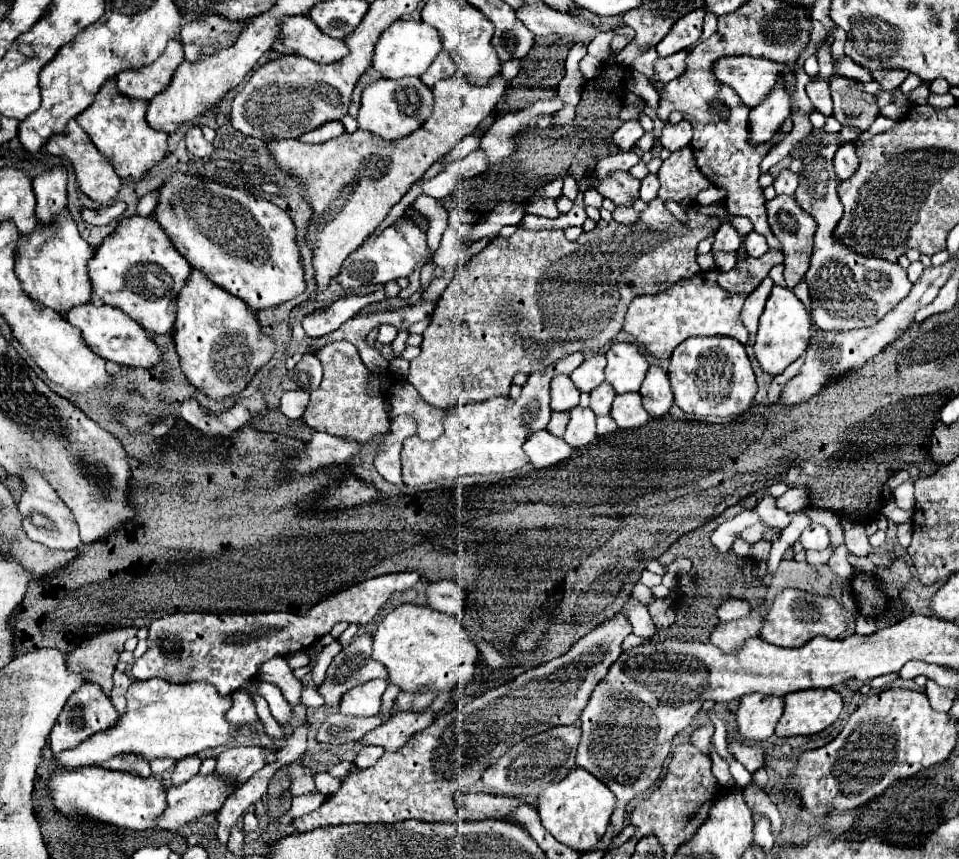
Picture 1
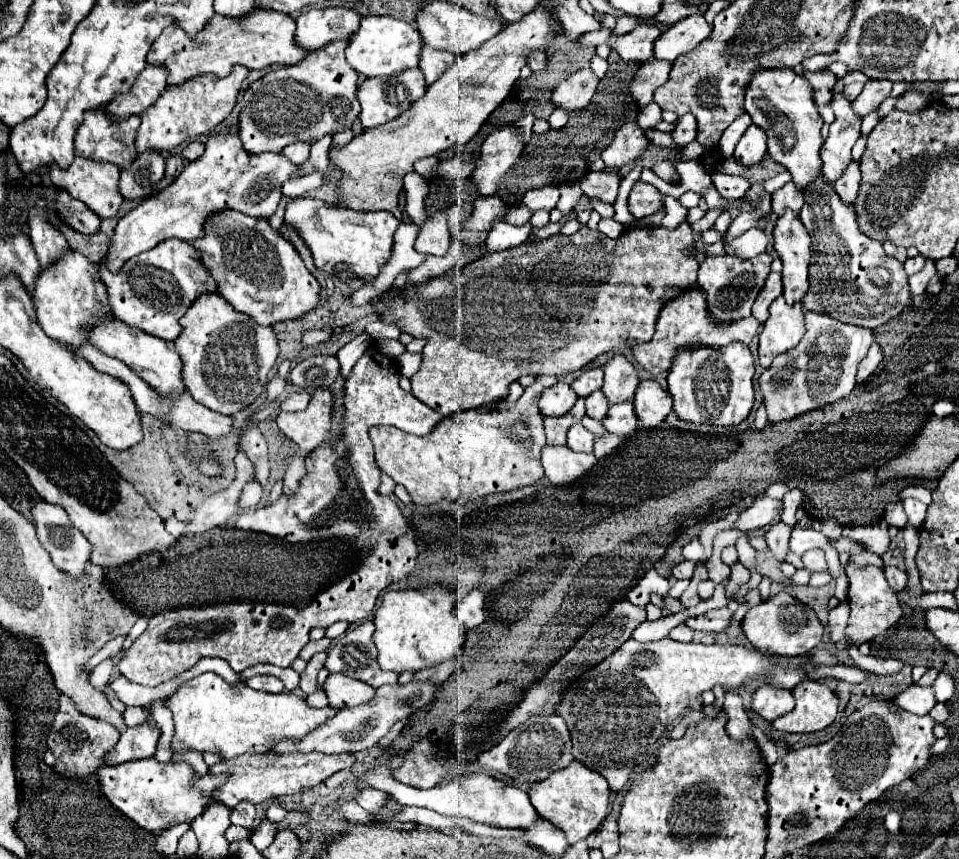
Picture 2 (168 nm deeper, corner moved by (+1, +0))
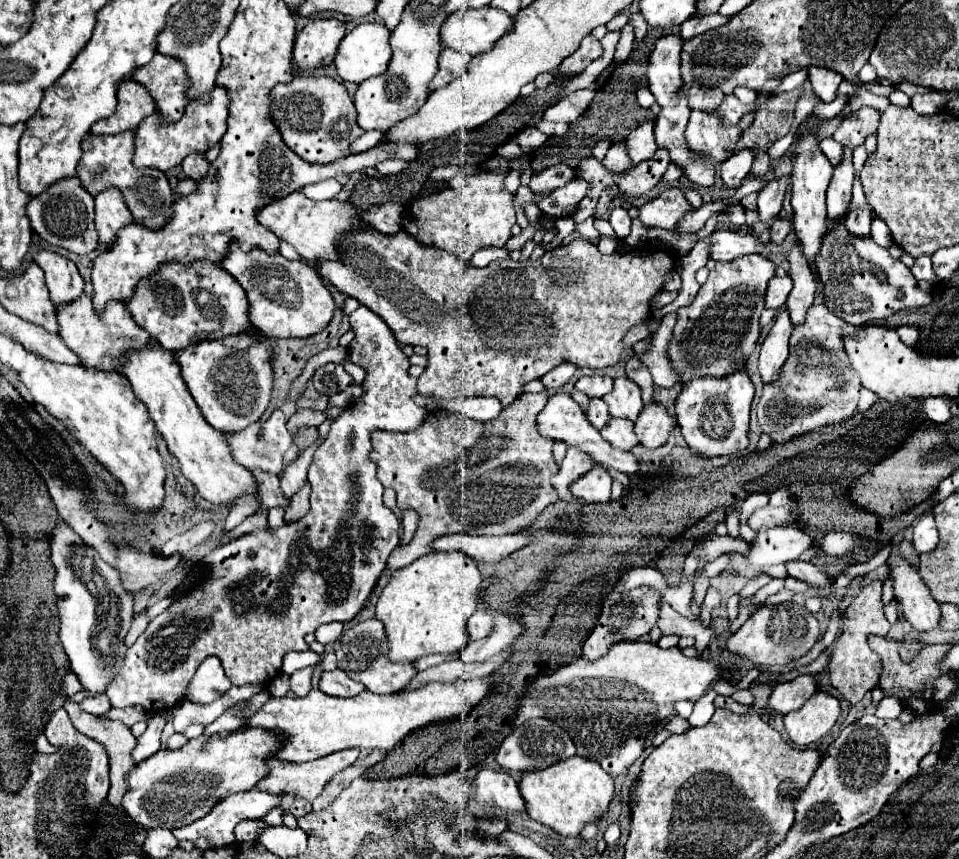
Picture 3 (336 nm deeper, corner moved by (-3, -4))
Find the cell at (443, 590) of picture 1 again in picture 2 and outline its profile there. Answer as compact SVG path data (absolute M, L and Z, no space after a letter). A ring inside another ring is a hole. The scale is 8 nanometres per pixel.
M475 589L469 595L461 597L457 605L457 617L467 629L479 627L485 621L485 593Z

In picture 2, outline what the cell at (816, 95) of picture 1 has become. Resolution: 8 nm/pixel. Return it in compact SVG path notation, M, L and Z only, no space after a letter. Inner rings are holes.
M821 69L821 71L813 71L813 73L805 73L805 79L811 83L811 87L815 91L815 95L813 95L815 103L829 105L837 77L829 69Z

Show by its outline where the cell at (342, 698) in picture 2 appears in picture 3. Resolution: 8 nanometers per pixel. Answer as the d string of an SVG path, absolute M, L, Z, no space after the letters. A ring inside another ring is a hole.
M335 669L335 671L321 675L319 689L327 695L333 695L333 697L355 697L361 691L365 691L365 685L349 679L347 673L343 673L341 669Z

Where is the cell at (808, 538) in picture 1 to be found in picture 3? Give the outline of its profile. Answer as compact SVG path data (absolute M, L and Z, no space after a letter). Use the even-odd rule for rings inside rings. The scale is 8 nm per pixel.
M785 525L757 533L749 555L745 557L755 567L771 567L797 559L807 547L811 547L811 537L793 525Z

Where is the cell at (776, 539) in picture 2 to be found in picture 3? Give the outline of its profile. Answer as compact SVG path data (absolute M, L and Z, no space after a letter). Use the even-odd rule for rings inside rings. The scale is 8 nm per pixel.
M795 559L795 561L787 561L785 567L787 567L787 571L789 571L791 577L801 579L801 581L807 581L807 583L811 583L813 587L823 589L823 587L829 583L829 575L821 573L815 565L809 565L809 563L803 563L803 561L797 561L797 559Z

